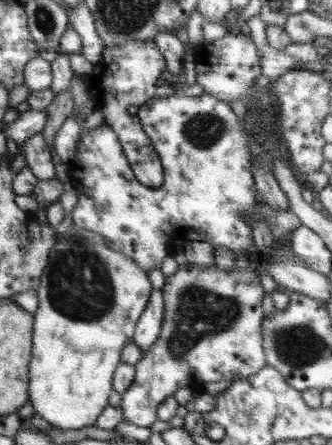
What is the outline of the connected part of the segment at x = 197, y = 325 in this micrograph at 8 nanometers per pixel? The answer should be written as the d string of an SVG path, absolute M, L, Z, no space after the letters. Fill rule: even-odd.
M215 264L203 267L197 265L188 265L187 268L178 269L173 275L167 276L165 280L165 285L162 288L162 297L165 301L164 303L164 316L161 326L161 331L159 336L157 336L157 341L154 345L151 345L144 353L142 353L142 359L134 365L136 373L134 381L131 386L122 394L122 402L120 407L124 412L124 419L131 424L135 424L139 427L149 428L157 419L156 412L157 408L162 405L162 402L166 400L167 397L174 395L177 389L190 386L191 383L207 383L207 382L220 382L225 380L227 382L236 381L237 379L246 379L251 375L254 375L262 369L267 367L266 358L262 349L262 339L261 335L261 324L263 324L263 318L265 314L263 313L263 308L261 307L261 301L266 295L263 292L263 287L261 286L261 280L259 277L259 272L253 270L250 267L238 267L233 266L232 269L226 271L225 269L215 267Z

